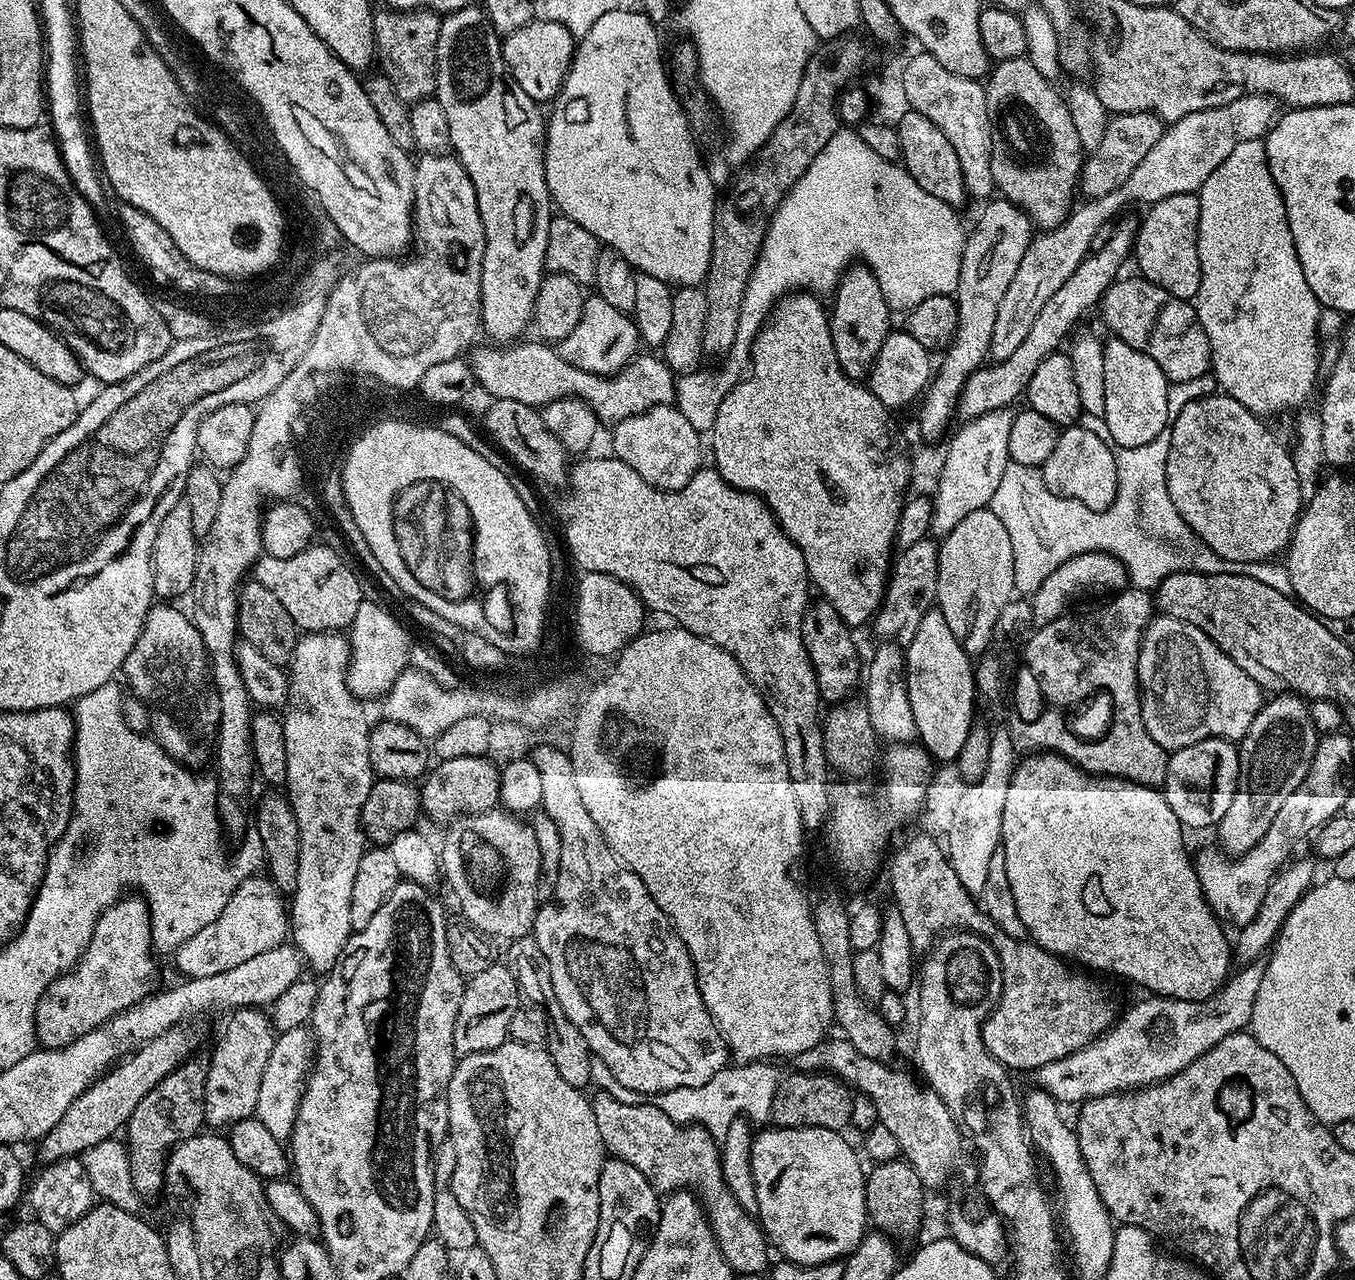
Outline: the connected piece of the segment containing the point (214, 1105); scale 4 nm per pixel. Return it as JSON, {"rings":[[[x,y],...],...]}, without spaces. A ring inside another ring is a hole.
{"rings":[[[238,1008],[231,1013],[228,1025],[216,1044],[216,1050],[210,1054],[208,1073],[206,1074],[206,1098],[204,1099],[204,1124],[212,1130],[228,1130],[233,1124],[255,1117],[258,1106],[259,1086],[262,1084],[263,1071],[274,1050],[278,1037],[269,1013],[258,1008]]]}

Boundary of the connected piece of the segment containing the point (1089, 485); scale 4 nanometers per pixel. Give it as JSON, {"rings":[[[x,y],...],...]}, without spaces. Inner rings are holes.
{"rings":[[[1079,426],[1065,427],[1056,437],[1054,452],[1039,469],[1046,487],[1056,495],[1083,498],[1094,511],[1111,506],[1117,492],[1116,455],[1104,439],[1101,433]]]}

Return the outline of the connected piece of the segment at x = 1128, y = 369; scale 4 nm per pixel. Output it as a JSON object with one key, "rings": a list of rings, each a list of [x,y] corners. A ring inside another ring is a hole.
{"rings":[[[1113,336],[1108,340],[1103,345],[1103,418],[1108,428],[1107,433],[1136,434],[1140,428],[1152,428],[1153,435],[1165,431],[1171,419],[1167,398],[1170,382],[1162,373],[1162,368],[1149,355],[1127,345],[1126,342]]]}

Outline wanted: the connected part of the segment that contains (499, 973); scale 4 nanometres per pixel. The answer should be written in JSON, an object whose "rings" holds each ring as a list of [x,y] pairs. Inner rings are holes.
{"rings":[[[503,962],[491,964],[482,974],[474,974],[464,985],[458,1018],[454,1022],[454,1046],[460,1056],[489,1052],[509,1039],[510,1020],[522,1005],[522,989],[516,973]]]}

